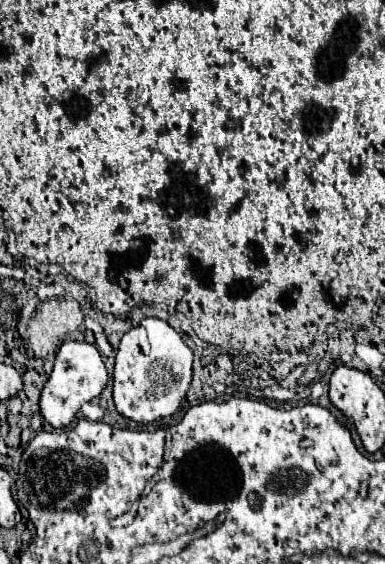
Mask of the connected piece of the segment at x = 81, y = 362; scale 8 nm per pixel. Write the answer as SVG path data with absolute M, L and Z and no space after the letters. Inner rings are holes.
M67 341L61 345L55 357L55 367L49 377L49 381L43 387L41 393L41 415L55 427L63 429L67 427L75 413L81 409L83 403L95 399L101 395L101 391L107 385L107 371L101 361L99 351L89 345L89 343L79 343L79 341Z

